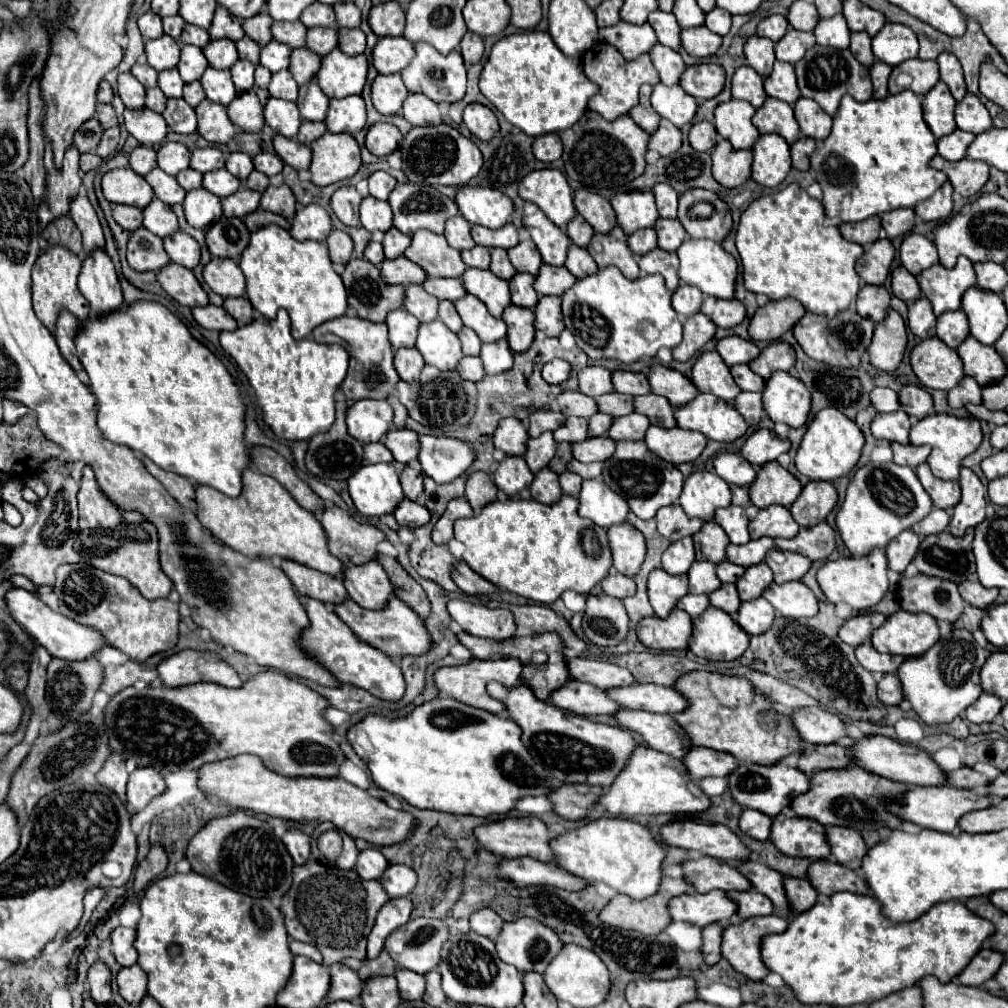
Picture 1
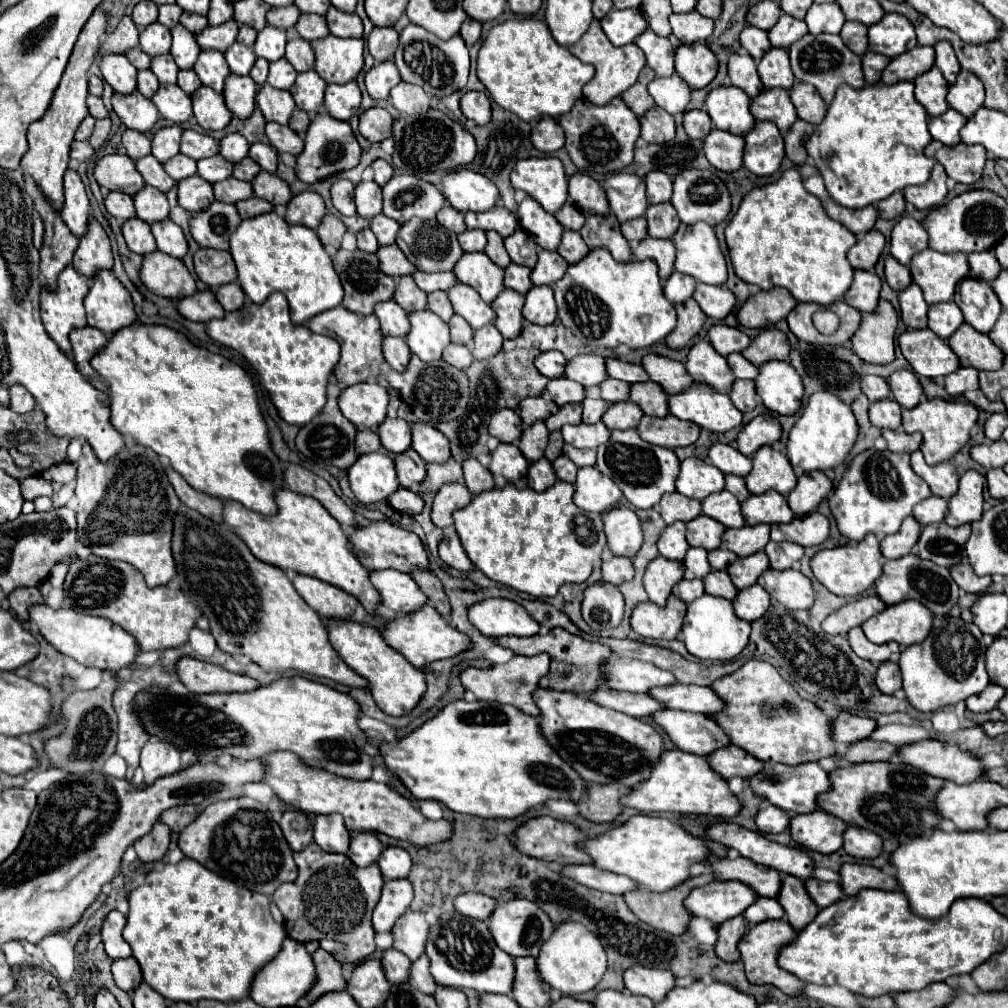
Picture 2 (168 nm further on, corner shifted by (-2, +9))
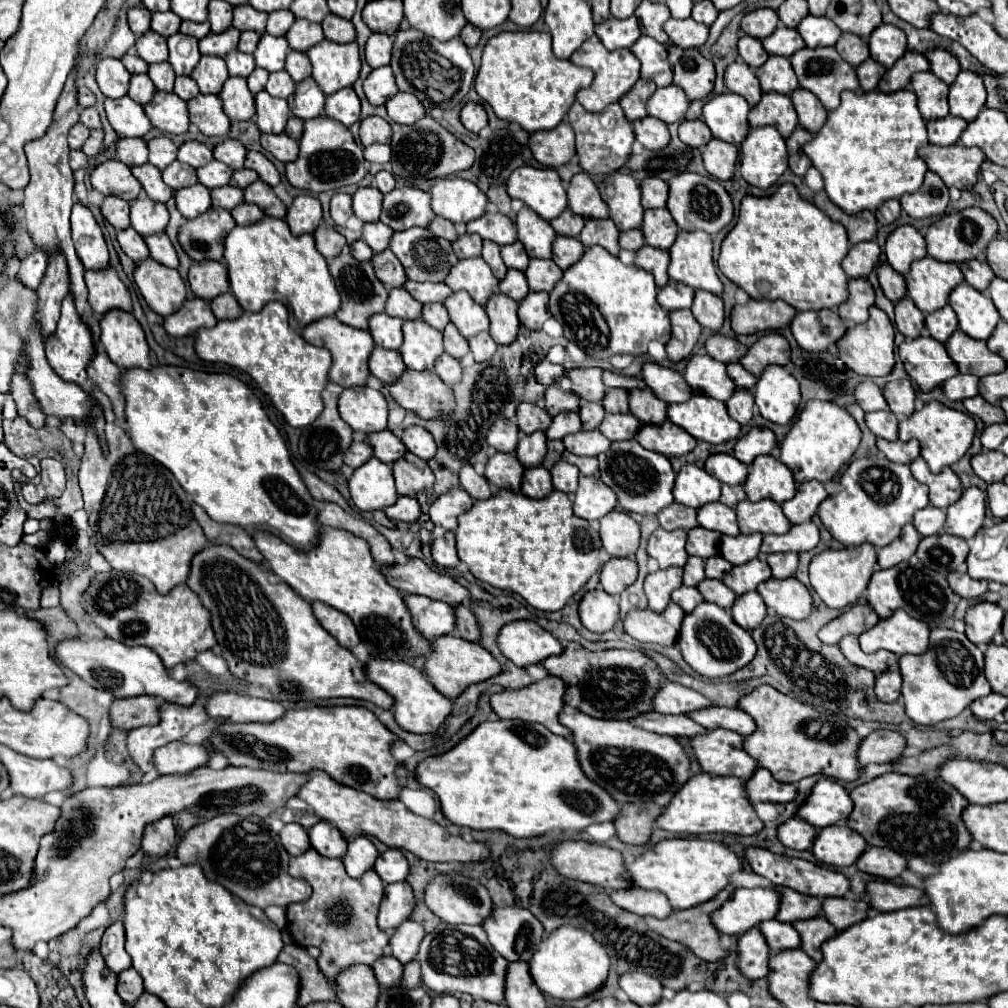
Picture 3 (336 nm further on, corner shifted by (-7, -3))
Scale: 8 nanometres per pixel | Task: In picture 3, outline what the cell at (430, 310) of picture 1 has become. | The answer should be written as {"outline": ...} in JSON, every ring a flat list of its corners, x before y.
{"outline":[[394,288,390,290,388,302,386,302,386,314,402,320,416,320,422,316,422,304,414,300,404,288]]}

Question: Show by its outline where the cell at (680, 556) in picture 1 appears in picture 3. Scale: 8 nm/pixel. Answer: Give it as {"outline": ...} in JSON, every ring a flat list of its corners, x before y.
{"outline":[[658,528,648,540,648,554,658,560,660,568,684,566,686,564,686,530,662,530]]}

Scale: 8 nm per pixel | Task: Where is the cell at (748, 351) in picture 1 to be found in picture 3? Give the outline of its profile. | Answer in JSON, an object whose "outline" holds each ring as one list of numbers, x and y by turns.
{"outline":[[714,334,706,340,706,352,724,364,732,364,732,362,738,362,748,352,748,348,736,338]]}

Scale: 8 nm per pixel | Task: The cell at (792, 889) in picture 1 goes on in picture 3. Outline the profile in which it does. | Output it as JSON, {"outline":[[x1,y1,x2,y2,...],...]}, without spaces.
{"outline":[[824,898,822,910,828,922,832,922,836,928,848,928,850,924,856,924,866,918,868,912,866,900,850,900,850,898]]}

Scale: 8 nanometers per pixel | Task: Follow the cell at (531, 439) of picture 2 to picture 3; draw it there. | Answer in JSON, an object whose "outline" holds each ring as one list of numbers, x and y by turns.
{"outline":[[534,432,534,434,522,434,518,448,516,448,516,458,524,468,536,468,542,464,546,456,546,434,544,432]]}

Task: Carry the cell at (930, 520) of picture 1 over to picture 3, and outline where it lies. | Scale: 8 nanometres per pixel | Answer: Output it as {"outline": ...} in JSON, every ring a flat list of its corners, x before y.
{"outline":[[926,506,922,510,918,510,914,514,912,524,916,526,916,530,920,532,920,536,932,536,932,534,940,534,946,522,946,512,942,508,936,506]]}

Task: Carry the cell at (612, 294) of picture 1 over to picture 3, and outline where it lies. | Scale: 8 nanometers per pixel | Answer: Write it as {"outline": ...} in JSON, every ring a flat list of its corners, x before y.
{"outline":[[602,246,586,248,580,262,564,270,562,280,550,292,550,312,552,316,564,326,566,340,580,346,592,358,610,358,616,354,630,354,640,356,646,354,648,344,658,340,666,344,670,340,670,318,668,312,656,302,658,286,650,272,638,266,626,266,618,258,610,256]]}

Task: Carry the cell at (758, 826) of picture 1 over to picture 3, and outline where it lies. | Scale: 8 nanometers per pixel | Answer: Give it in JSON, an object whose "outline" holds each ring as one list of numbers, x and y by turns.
{"outline":[[790,818,790,820,786,820,786,822,782,822,778,826,776,836,788,848,808,850,812,846,812,840,816,836,816,830,814,830,814,826,806,824,800,818]]}

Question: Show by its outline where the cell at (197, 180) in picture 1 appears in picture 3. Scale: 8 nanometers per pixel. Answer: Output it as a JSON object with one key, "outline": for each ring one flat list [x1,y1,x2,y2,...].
{"outline":[[172,162,164,172,162,172,162,178,164,182,172,188,172,190,178,190,178,188,186,188,186,186,192,186,192,184,198,184,198,176,196,176,196,170,184,162]]}

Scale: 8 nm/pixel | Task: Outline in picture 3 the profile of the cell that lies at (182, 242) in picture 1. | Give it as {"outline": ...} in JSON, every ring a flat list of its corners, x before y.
{"outline":[[160,232,160,234,154,234,154,236,146,236,144,242,146,242,148,250,150,250,150,256,156,262,160,262,160,264,164,264,168,268,178,268,180,260,178,260,178,254,176,254,170,238,166,236,166,232]]}

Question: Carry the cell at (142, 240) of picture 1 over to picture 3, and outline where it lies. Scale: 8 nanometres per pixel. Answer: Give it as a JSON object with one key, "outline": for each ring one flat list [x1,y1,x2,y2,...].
{"outline":[[134,228,120,230,120,232,116,234,116,238,118,238,118,244,122,246,122,250,124,250,134,262,142,262,142,260,150,258,150,250,148,250,144,238,142,238,138,232,134,232]]}

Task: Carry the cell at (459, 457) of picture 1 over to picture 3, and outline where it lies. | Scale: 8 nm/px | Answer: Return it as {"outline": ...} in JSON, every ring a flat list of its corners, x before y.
{"outline":[[420,426,408,428,408,430,404,432,404,436,402,436,402,442,406,444,408,452,420,456,420,458,426,460,426,462,432,460,432,458,436,456,436,450,438,450,434,438,430,436,430,432,424,430,424,428,420,428]]}

